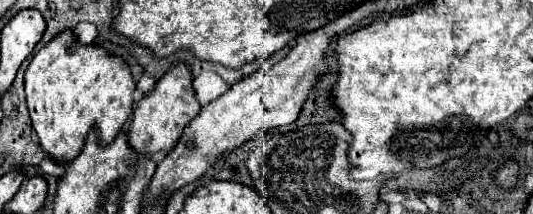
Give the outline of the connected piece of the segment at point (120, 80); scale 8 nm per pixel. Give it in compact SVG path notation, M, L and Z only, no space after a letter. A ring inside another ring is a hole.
M72 31L60 33L40 49L32 57L24 79L32 129L40 139L40 147L56 163L72 163L80 155L90 127L98 131L102 145L112 143L132 113L136 85L128 65L96 45L82 47Z

